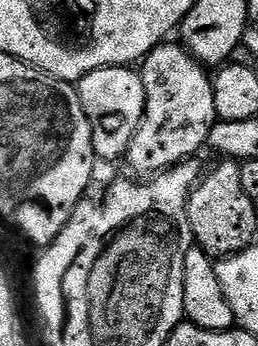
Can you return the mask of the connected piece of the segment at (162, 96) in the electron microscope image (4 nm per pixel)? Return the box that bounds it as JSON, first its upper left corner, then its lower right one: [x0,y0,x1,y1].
[123,42,218,178]

